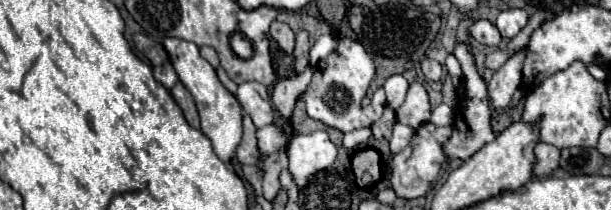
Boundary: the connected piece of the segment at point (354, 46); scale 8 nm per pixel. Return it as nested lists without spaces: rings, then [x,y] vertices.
[[[341,37],[337,49],[315,67],[313,81],[307,87],[307,91],[301,95],[307,105],[307,115],[343,133],[361,127],[371,127],[377,117],[369,117],[365,113],[367,109],[361,107],[361,99],[365,97],[373,75],[375,75],[375,65],[373,59],[365,53],[365,47],[359,41]]]

